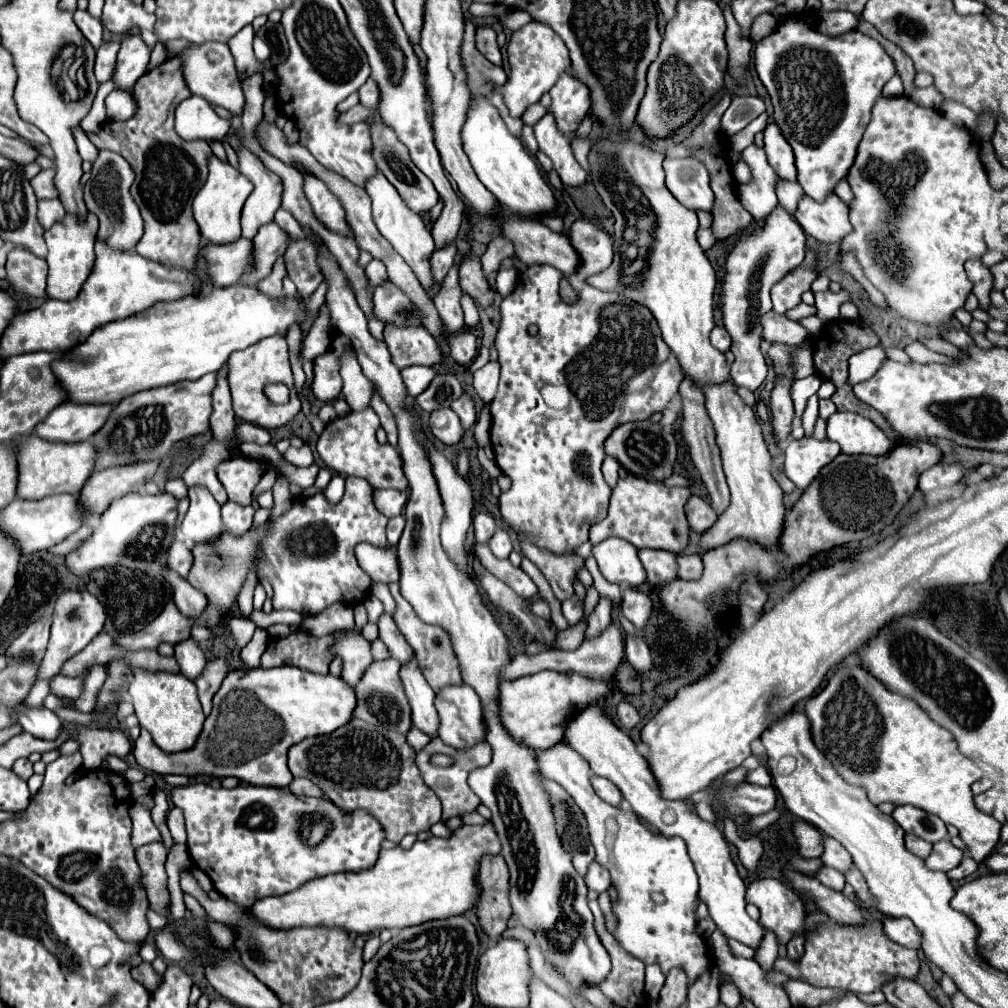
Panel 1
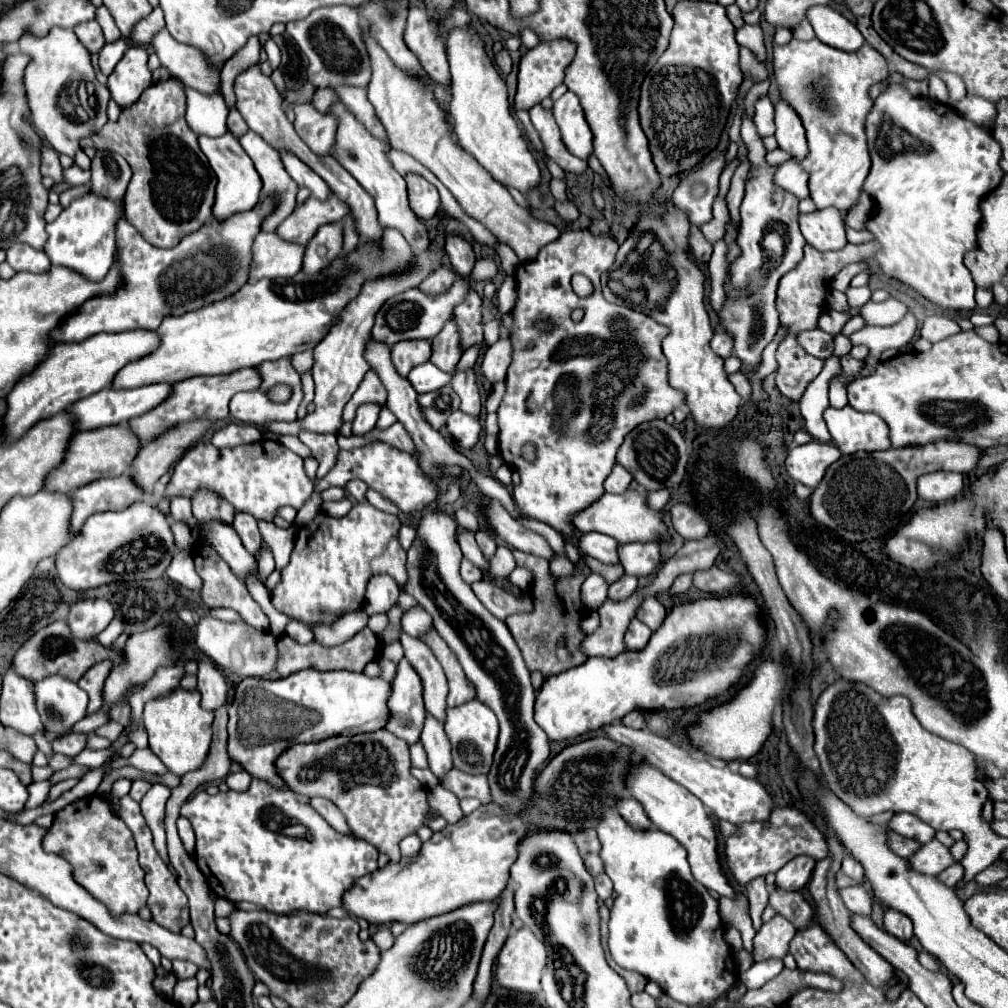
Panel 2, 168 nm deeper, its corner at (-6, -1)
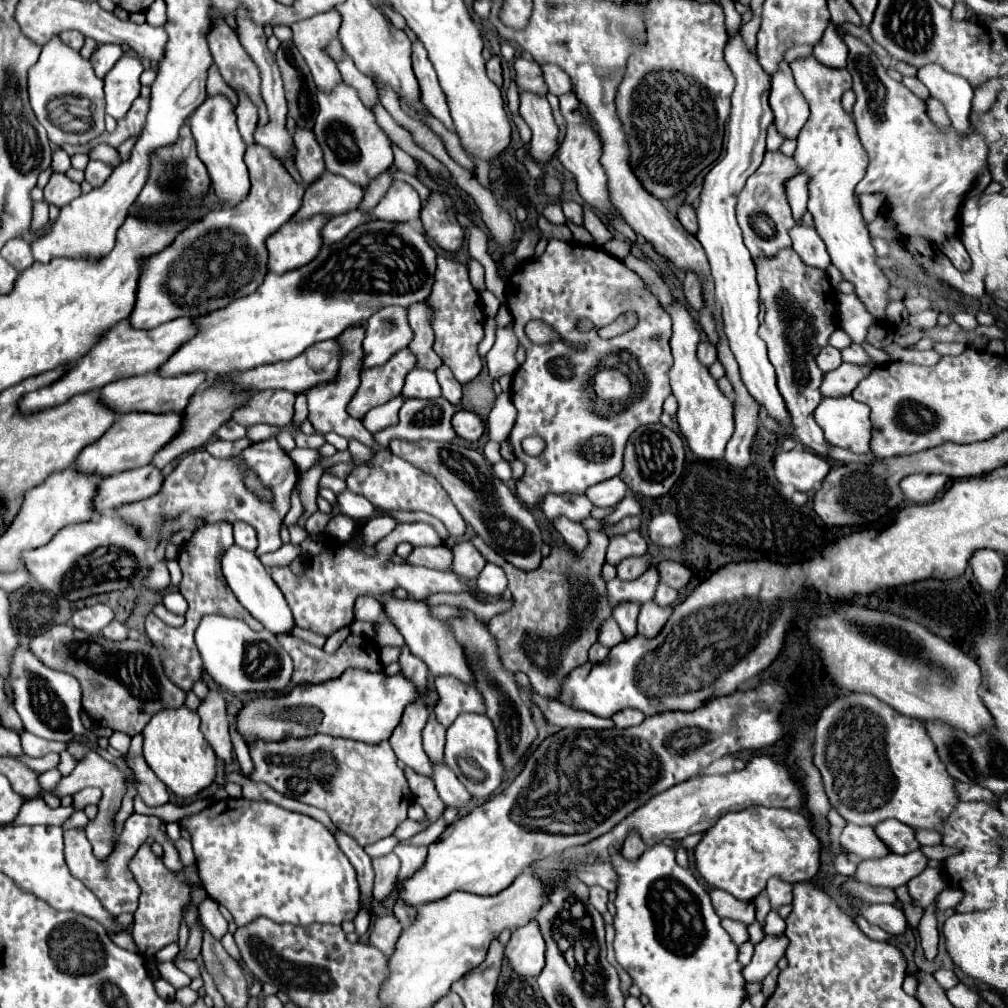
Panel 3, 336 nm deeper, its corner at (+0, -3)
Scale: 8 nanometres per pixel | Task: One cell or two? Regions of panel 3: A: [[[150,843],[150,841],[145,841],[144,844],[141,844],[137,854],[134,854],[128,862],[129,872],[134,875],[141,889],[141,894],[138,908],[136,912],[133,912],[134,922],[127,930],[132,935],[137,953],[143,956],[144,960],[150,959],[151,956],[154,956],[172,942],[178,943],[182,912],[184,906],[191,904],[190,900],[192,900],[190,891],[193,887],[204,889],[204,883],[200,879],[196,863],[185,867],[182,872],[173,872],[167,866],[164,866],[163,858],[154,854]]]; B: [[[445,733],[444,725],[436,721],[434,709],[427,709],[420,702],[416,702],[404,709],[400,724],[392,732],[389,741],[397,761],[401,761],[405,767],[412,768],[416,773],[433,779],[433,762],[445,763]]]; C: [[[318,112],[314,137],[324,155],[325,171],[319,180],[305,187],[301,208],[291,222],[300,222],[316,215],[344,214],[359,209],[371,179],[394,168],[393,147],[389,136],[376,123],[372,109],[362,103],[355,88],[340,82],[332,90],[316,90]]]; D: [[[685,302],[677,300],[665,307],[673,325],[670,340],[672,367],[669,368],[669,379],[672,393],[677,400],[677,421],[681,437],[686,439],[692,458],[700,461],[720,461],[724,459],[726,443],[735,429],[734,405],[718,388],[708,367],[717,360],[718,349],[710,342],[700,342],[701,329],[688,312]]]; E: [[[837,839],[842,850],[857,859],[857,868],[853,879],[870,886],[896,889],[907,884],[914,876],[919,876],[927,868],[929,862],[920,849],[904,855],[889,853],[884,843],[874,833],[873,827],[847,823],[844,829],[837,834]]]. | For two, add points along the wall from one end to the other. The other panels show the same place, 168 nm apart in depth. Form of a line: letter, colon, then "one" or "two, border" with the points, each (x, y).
A: one
B: two, border (429, 709), (428, 719), (421, 734), (423, 751), (432, 762)
C: two, border (325, 169), (342, 175), (365, 188)
D: two, border (699, 341), (696, 347), (696, 356), (707, 367)
E: two, border (888, 852), (880, 857), (857, 861)

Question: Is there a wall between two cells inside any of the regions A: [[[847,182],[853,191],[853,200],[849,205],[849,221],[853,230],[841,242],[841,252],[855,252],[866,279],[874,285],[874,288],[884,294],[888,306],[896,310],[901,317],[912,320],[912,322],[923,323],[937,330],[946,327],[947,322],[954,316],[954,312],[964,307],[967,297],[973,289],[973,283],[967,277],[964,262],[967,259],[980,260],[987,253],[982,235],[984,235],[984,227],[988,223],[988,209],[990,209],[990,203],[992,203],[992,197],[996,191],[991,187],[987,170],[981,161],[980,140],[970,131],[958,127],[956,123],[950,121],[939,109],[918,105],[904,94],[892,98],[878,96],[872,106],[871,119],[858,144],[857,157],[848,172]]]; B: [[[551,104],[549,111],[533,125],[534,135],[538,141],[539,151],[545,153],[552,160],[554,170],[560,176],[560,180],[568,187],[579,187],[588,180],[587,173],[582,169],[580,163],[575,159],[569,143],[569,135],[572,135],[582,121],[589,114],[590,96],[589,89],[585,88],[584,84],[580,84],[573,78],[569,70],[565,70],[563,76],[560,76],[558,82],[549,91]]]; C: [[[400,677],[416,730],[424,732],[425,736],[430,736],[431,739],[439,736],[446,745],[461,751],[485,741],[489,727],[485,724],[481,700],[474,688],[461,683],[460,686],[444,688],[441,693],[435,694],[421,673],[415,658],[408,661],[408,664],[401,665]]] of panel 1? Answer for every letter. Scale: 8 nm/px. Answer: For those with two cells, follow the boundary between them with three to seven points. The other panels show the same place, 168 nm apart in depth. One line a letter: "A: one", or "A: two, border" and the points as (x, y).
A: one
B: two, border (548, 112), (555, 121), (556, 129), (568, 138)
C: two, border (436, 694), (433, 704), (439, 719), (439, 735)

